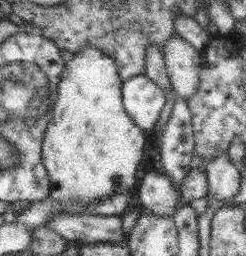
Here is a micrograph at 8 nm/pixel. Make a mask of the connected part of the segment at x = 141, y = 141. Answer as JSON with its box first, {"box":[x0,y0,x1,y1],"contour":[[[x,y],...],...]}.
{"box":[41,46,145,208],"contour":[[[87,46],[65,62],[61,72],[55,104],[52,105],[51,122],[47,124],[41,145],[43,165],[49,172],[53,200],[71,202],[75,208],[81,204],[103,199],[111,194],[131,194],[137,183],[137,166],[141,165],[145,147],[145,131],[127,115],[123,108],[121,85],[117,64],[103,49]]]}

